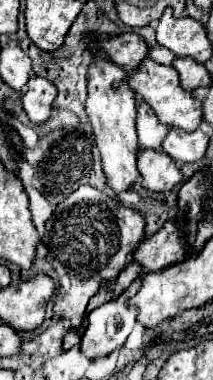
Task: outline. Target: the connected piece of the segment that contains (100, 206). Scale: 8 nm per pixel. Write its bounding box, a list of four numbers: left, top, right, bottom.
[42,184,144,328]

